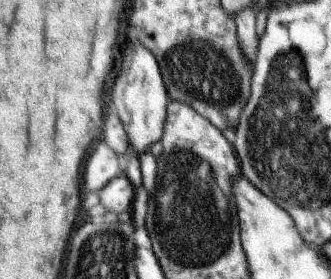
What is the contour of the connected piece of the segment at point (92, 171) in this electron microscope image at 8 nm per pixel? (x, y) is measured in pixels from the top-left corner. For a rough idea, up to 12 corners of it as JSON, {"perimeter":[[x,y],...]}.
{"perimeter":[[101,142],[87,162],[85,192],[99,192],[119,175],[118,152]]}

